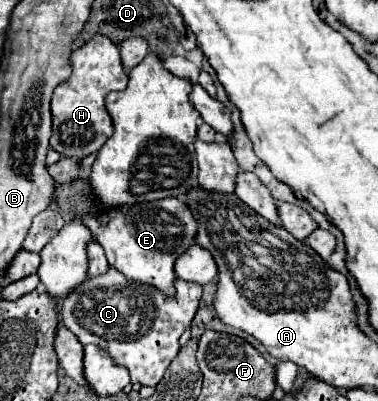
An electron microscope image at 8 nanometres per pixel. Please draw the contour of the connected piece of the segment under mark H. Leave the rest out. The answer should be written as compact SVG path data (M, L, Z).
M95 35L83 47L75 49L73 55L73 73L71 77L57 85L51 99L53 113L53 135L51 147L67 157L85 157L89 153L97 153L97 149L111 137L113 119L105 109L105 97L111 91L127 89L127 73L121 65L119 45L115 45L109 37Z

